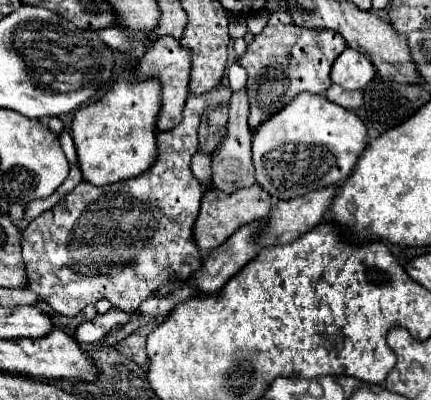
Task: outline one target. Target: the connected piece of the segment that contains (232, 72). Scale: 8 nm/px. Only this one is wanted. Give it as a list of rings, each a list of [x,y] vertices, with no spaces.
[[[236,61],[228,68],[227,78],[231,90],[239,91],[246,86],[246,70]]]

